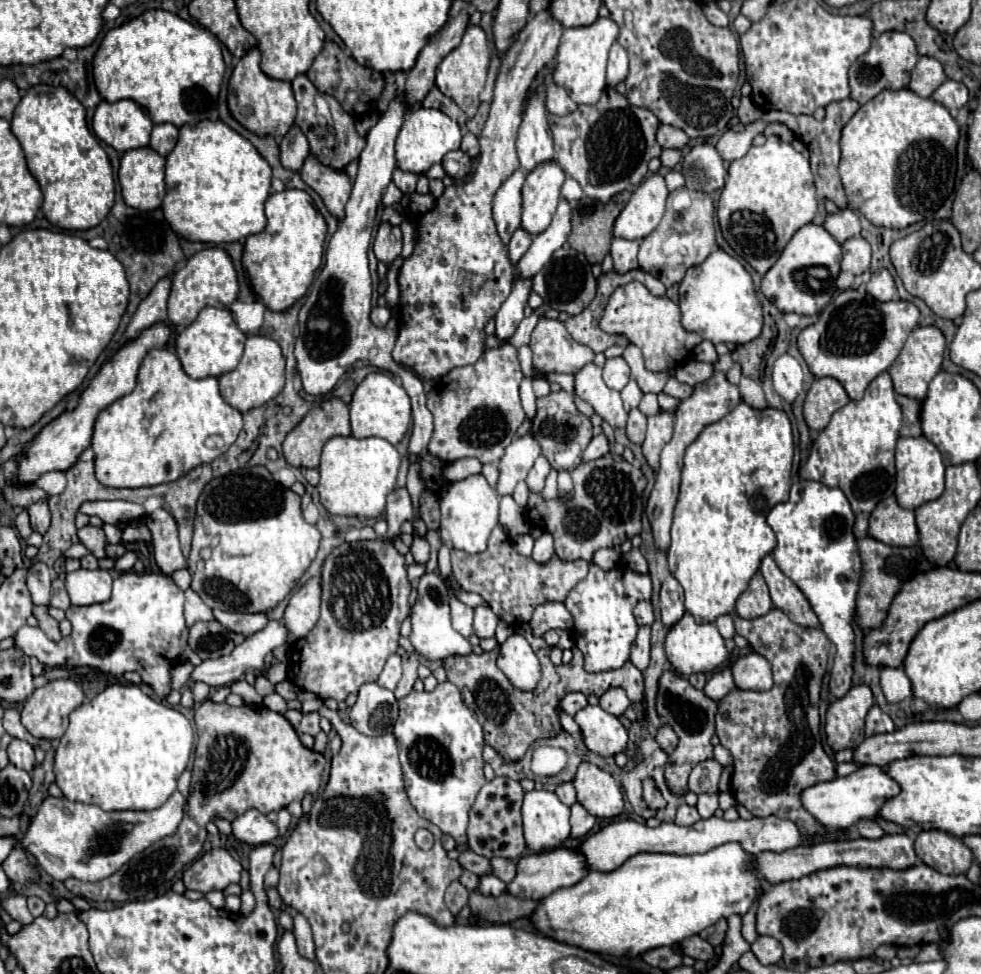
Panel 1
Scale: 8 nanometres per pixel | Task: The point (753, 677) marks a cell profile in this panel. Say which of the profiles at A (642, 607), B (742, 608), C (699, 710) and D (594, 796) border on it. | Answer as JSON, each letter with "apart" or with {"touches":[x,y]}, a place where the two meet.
{"A":"apart","B":"apart","C":"apart","D":"apart"}

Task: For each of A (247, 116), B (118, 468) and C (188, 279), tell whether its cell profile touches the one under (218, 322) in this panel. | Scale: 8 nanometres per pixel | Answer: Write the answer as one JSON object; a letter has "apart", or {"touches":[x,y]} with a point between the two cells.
{"A":"apart","B":{"touches":[186,372]},"C":{"touches":[203,308]}}

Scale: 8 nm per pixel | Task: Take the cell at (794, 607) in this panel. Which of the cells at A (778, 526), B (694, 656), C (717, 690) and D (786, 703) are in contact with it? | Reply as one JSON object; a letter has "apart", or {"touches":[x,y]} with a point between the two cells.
{"A":{"touches":[798,588]},"B":"apart","C":"apart","D":{"touches":[792,620]}}

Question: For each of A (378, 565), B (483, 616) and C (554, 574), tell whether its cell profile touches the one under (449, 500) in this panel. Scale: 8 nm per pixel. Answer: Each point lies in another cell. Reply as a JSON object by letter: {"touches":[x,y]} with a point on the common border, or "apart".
{"A":"apart","B":"apart","C":{"touches":[477,552]}}

